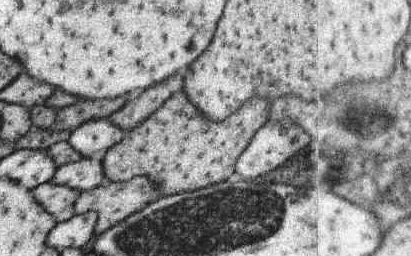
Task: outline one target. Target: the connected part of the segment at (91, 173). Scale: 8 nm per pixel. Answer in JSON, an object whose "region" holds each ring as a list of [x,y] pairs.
{"region":[[[79,159],[61,165],[55,169],[53,177],[49,179],[49,183],[53,185],[63,185],[69,189],[77,189],[77,191],[88,191],[102,184],[104,181],[103,169],[101,169],[101,161],[98,159]]]}

